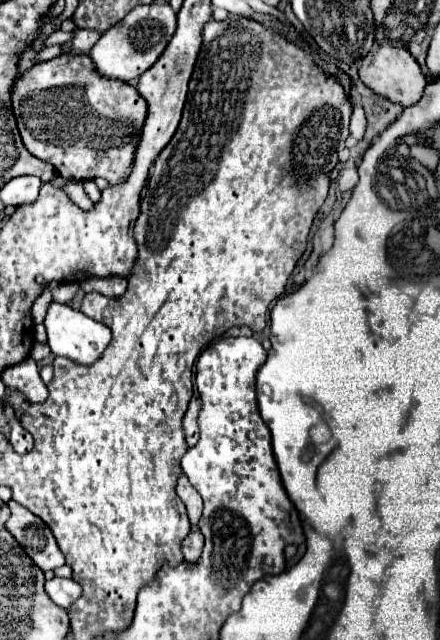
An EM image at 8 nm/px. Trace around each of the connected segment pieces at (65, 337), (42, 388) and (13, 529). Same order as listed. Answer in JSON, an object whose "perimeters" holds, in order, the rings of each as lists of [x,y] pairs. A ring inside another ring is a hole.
{"perimeters":[[[[53,302],[47,310],[47,316],[45,316],[45,328],[47,328],[47,334],[49,334],[47,344],[51,346],[53,356],[63,356],[63,358],[69,358],[69,360],[83,364],[83,366],[97,362],[111,342],[111,330],[105,324],[95,322],[93,318],[71,308],[69,304]]],[[[27,358],[15,368],[7,368],[7,372],[3,372],[3,384],[7,388],[23,392],[29,402],[47,400],[47,386],[41,382],[39,368],[33,358]]],[[[17,502],[7,504],[11,508],[11,516],[5,528],[13,534],[13,538],[21,544],[27,556],[41,568],[41,570],[55,570],[65,564],[65,556],[59,550],[51,528],[33,512],[23,508]]]]}

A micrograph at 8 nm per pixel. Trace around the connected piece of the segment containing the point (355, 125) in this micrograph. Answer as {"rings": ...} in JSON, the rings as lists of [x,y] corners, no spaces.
{"rings":[[[357,104],[355,108],[353,108],[353,114],[351,114],[351,134],[357,138],[357,140],[361,140],[363,138],[363,134],[365,134],[365,112],[363,112],[363,106],[361,104]]]}

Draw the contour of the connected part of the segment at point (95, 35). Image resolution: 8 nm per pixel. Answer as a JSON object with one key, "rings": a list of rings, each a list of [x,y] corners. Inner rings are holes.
{"rings":[[[77,28],[77,30],[73,32],[71,42],[69,42],[69,52],[71,52],[71,54],[87,54],[89,48],[99,40],[99,36],[101,36],[101,32]]]}

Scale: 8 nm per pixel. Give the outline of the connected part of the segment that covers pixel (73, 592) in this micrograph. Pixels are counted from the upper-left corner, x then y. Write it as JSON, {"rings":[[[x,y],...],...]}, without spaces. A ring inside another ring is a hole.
{"rings":[[[55,576],[45,582],[45,592],[57,606],[69,608],[81,596],[81,584],[77,584],[73,578],[57,578]]]}

